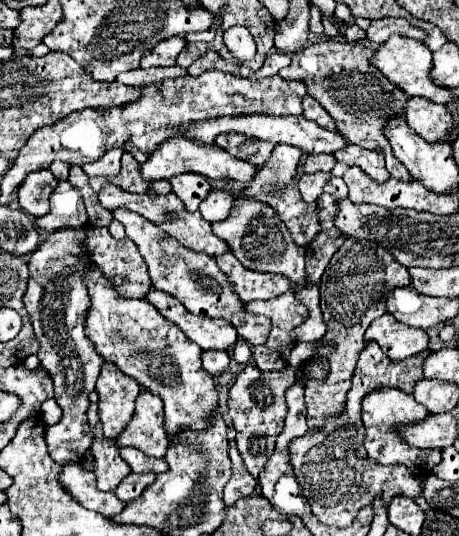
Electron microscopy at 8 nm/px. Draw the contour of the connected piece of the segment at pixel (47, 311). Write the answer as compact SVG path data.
M57 229L31 255L29 281L23 295L25 309L39 341L39 363L51 375L55 385L55 401L63 409L63 419L45 431L49 455L59 465L65 465L67 461L79 461L91 447L91 431L85 411L89 405L89 393L95 389L95 381L105 363L85 333L85 321L91 307L85 275L91 263L91 253L85 247L85 229Z

